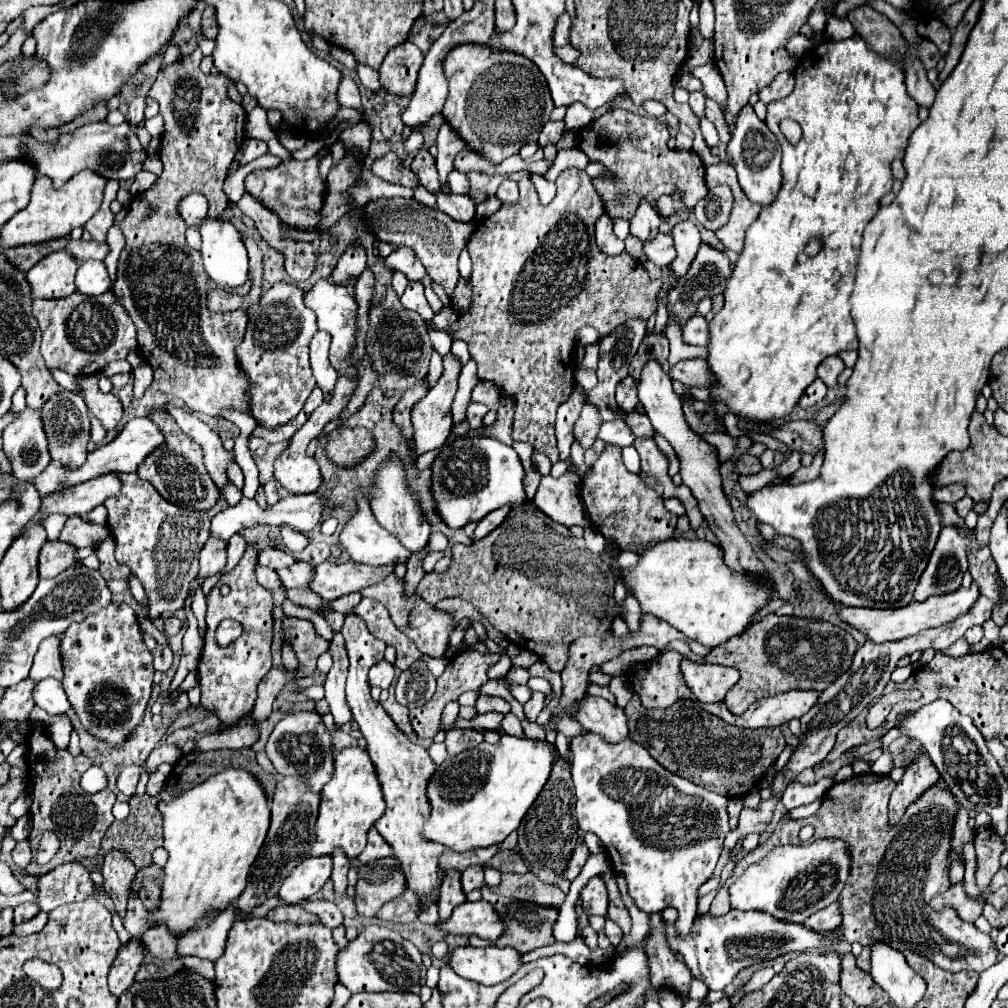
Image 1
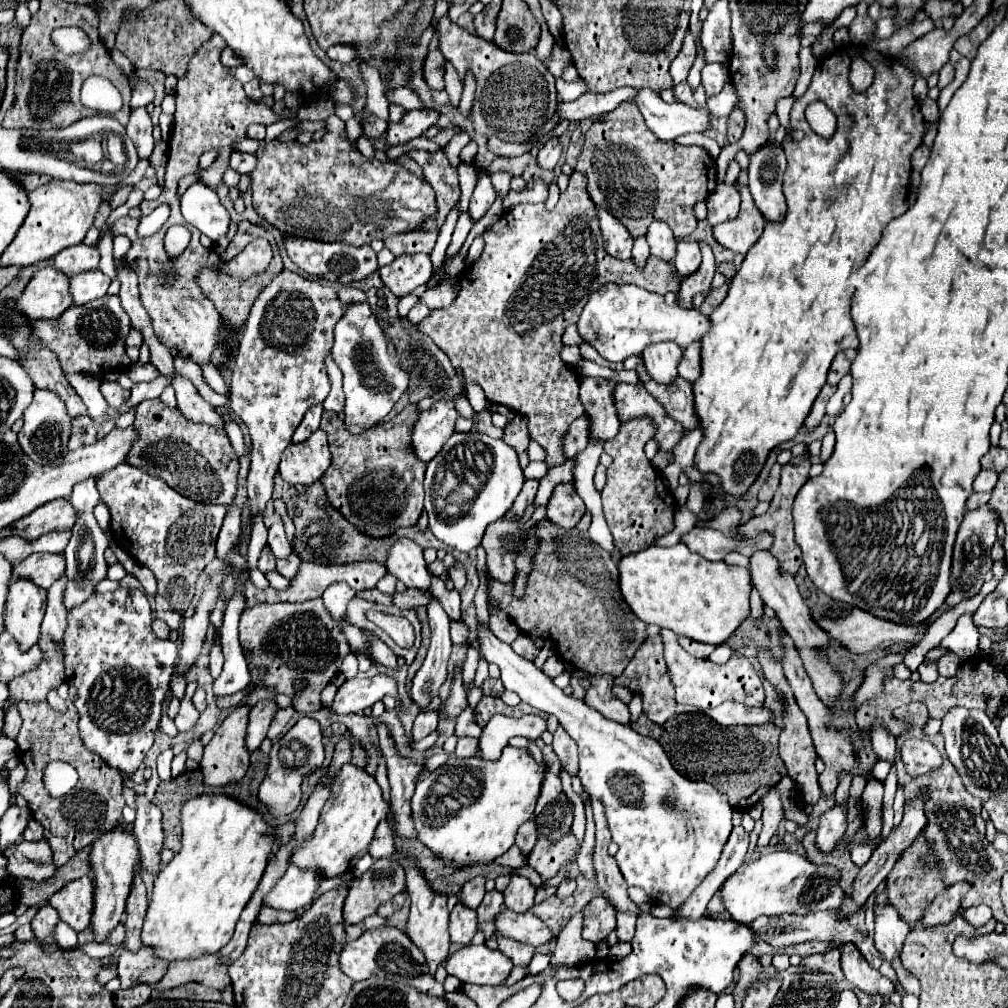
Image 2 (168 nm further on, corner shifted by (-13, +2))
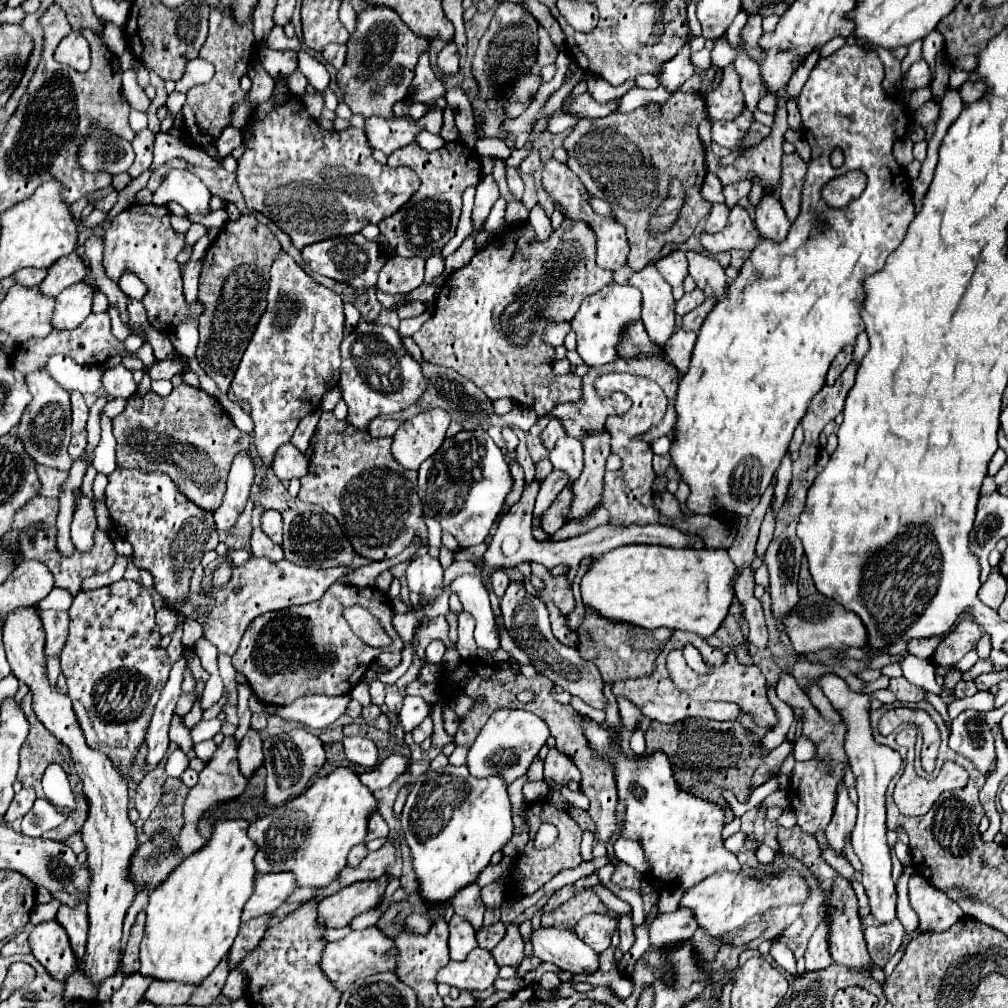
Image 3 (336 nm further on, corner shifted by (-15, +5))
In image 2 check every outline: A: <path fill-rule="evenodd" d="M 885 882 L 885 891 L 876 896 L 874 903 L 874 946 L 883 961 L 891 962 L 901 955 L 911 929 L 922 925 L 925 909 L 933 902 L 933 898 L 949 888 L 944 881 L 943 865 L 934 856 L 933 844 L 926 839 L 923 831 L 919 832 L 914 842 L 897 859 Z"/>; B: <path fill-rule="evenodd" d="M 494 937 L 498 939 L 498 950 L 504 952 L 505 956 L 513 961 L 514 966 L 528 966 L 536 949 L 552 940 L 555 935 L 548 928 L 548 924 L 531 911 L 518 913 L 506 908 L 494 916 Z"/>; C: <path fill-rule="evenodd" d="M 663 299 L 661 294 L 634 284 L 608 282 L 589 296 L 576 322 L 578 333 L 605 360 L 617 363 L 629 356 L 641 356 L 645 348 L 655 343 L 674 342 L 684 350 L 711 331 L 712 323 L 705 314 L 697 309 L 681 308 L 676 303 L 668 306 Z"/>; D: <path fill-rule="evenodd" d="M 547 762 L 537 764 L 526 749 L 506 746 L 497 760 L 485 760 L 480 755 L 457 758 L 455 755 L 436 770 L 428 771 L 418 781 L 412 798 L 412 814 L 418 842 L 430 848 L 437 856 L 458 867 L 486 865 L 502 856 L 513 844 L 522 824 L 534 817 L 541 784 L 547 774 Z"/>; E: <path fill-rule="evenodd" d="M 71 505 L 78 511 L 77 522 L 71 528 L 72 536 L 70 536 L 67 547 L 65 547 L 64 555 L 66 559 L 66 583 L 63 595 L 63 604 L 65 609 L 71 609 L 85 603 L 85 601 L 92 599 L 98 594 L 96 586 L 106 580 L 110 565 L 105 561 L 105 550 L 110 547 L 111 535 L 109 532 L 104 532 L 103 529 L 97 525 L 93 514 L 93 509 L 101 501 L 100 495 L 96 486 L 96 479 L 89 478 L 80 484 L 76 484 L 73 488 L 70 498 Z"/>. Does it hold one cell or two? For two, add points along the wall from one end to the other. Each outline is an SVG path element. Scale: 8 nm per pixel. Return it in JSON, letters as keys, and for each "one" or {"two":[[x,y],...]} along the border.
{"A":{"two":[[885,890],[887,901],[912,928]]},"B":{"two":[[498,939],[501,936],[506,936],[529,944],[535,949]]},"C":"one","D":"one","E":"one"}

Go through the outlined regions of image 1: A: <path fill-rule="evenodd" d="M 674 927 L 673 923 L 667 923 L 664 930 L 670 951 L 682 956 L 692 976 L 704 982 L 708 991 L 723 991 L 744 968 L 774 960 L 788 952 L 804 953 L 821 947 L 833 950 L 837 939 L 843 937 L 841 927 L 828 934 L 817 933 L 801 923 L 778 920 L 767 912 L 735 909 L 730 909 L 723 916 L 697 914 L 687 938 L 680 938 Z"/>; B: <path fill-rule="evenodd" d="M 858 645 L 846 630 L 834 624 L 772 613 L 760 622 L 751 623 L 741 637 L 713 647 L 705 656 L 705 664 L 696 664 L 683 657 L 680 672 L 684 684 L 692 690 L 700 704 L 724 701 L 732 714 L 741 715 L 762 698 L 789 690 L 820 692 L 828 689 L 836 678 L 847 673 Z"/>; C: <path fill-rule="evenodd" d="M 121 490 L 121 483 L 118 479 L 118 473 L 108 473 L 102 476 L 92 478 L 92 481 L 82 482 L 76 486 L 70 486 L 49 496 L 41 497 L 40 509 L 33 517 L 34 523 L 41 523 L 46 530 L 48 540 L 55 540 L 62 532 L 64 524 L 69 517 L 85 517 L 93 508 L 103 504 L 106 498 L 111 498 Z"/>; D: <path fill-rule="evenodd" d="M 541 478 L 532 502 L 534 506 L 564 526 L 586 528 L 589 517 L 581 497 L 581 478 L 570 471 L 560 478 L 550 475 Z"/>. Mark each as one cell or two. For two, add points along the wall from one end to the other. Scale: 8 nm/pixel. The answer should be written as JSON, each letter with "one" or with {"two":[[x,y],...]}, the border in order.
{"A":"one","B":{"two":[[706,663],[732,666],[740,674],[737,682],[726,693],[723,700]]},"C":{"two":[[68,517],[56,511],[41,521]]},"D":"one"}

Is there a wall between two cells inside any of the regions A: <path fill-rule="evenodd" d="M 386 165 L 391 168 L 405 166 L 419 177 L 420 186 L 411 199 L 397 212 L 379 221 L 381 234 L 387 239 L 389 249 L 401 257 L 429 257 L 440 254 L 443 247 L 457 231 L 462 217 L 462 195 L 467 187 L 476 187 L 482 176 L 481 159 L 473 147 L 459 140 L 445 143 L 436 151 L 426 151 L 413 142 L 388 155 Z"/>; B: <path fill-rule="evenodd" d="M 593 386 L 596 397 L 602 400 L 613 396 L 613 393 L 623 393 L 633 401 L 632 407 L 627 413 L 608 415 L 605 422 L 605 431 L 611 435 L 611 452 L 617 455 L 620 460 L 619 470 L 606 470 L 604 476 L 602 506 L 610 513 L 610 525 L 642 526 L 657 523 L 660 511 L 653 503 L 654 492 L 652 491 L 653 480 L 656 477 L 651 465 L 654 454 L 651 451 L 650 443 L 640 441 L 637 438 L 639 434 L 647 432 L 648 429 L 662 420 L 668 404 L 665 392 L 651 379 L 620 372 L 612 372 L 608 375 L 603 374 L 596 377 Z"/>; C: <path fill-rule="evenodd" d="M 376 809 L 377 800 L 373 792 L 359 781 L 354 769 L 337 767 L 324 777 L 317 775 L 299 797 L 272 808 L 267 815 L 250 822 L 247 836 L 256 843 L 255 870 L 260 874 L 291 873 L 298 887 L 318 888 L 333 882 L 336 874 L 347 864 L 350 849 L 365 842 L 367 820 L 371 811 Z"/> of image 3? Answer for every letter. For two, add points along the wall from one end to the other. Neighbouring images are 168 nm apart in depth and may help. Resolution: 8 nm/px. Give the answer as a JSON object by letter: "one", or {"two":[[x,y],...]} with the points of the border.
{"A":"one","B":"one","C":"one"}

